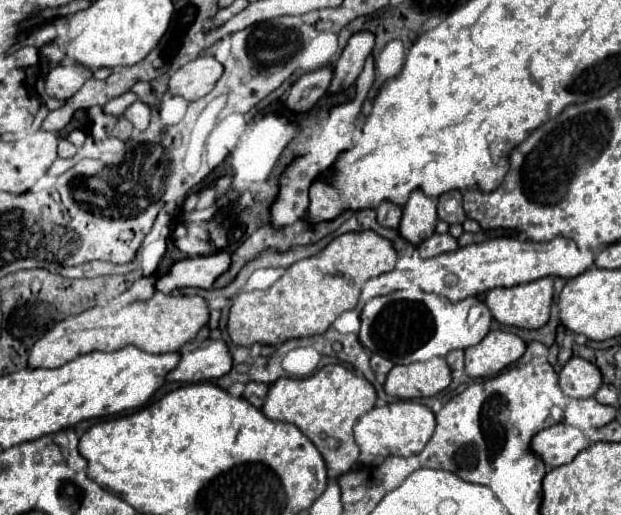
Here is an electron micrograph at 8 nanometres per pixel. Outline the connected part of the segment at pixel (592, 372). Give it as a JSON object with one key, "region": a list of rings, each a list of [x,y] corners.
{"region":[[[575,356],[563,366],[559,378],[561,378],[561,390],[567,398],[591,398],[603,384],[599,368]]]}

